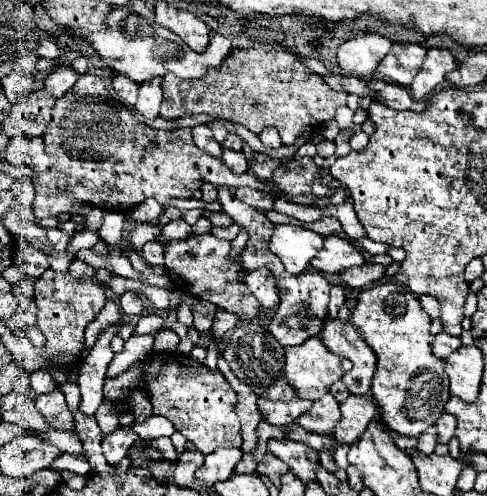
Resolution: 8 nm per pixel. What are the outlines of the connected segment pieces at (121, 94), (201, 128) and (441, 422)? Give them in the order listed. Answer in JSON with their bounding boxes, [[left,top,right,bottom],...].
[[112,75,140,107],[192,123,222,157],[436,413,458,443]]

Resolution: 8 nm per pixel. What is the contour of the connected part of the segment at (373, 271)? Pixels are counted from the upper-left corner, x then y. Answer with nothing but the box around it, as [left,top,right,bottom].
[342,263,386,287]

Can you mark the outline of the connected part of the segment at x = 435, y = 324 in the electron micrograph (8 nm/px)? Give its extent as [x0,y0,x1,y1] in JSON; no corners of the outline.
[418,295,442,335]

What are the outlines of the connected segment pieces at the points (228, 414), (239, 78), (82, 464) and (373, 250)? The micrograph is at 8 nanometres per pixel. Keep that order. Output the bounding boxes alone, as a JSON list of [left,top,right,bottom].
[[140,351,242,455],[160,49,346,145],[52,453,90,475],[356,237,390,256]]

